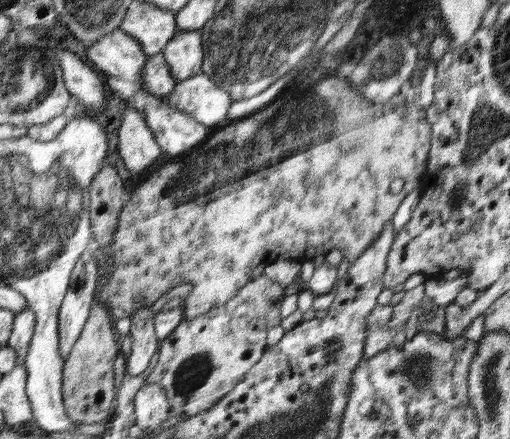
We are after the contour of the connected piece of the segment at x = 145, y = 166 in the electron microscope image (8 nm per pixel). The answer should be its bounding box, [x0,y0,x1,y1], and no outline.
[118,107,162,175]

